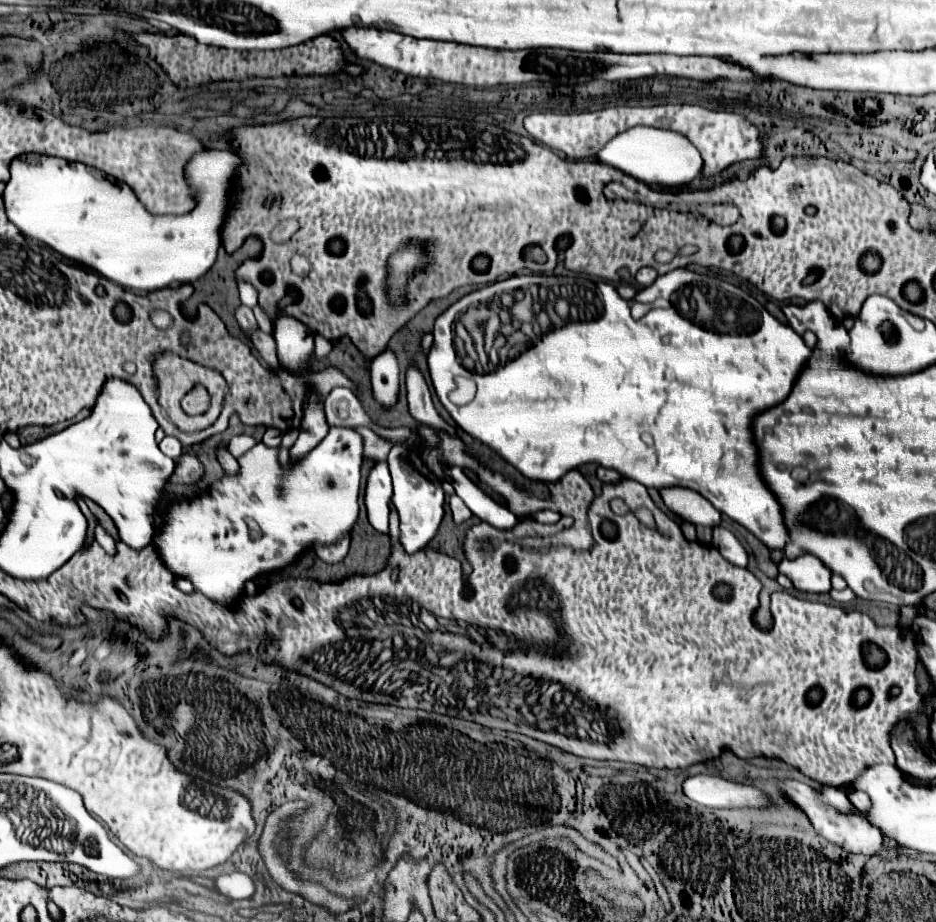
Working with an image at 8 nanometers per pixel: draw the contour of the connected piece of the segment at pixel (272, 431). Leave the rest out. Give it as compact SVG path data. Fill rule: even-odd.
M268 427L266 433L264 433L262 443L264 443L266 447L280 447L280 441L282 441L282 431L276 429L276 427Z

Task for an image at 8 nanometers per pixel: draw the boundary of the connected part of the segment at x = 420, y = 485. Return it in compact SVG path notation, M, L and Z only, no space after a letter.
M394 447L388 455L388 465L390 465L390 475L394 481L394 505L400 515L400 543L408 553L416 553L424 545L430 543L430 539L436 535L438 525L444 515L444 491L442 485L432 483L426 479L422 473L418 473L410 461L408 461L408 451L404 447Z

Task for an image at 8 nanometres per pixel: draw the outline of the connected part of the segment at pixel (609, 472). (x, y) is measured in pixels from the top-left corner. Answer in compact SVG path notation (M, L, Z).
M598 467L596 473L598 473L598 479L604 481L604 483L618 483L618 481L624 479L624 475L620 475L620 473L614 471L614 469L606 469L606 467Z

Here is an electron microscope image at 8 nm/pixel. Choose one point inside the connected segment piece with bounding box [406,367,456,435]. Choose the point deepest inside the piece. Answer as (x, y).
(420, 406)

